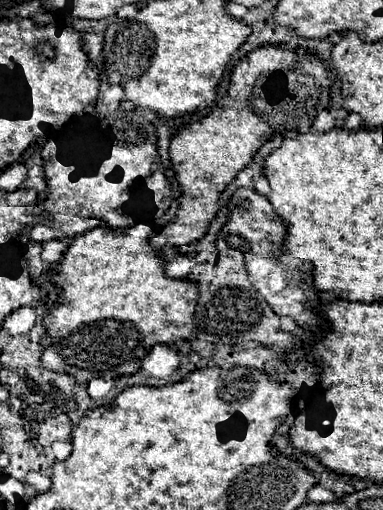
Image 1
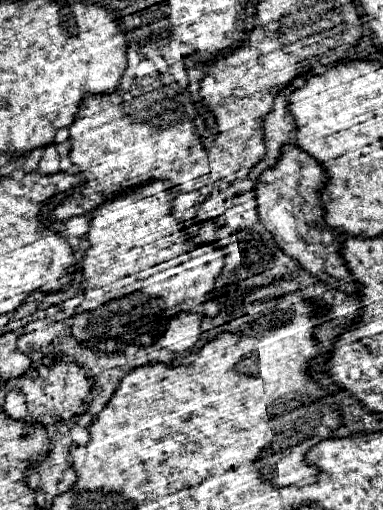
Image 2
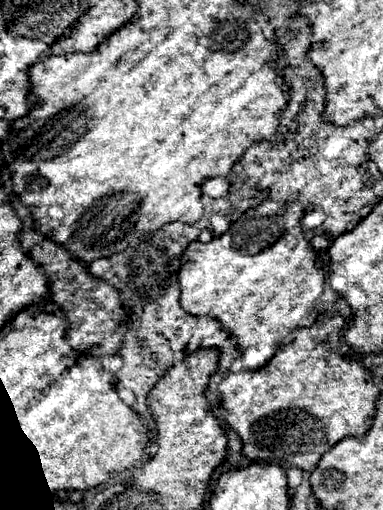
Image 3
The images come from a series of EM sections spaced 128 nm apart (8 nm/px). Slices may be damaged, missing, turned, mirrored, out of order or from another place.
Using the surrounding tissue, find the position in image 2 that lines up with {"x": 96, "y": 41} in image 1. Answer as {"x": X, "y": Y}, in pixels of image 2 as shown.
{"x": 117, "y": 25}

